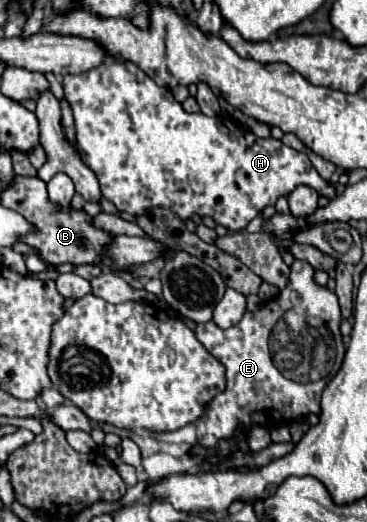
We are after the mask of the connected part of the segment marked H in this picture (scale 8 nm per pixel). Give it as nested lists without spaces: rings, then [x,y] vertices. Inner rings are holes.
[[[109,59],[105,65],[87,73],[65,75],[62,85],[65,98],[73,107],[77,147],[83,149],[83,163],[99,179],[103,197],[119,211],[137,215],[151,207],[163,207],[173,209],[183,221],[199,215],[211,217],[229,231],[243,231],[267,205],[275,205],[279,195],[287,197],[299,185],[307,185],[327,199],[337,197],[337,189],[309,165],[307,155],[273,137],[259,139],[249,129],[223,119],[223,115],[207,117],[203,113],[187,113],[169,89],[159,87],[131,61]]]

